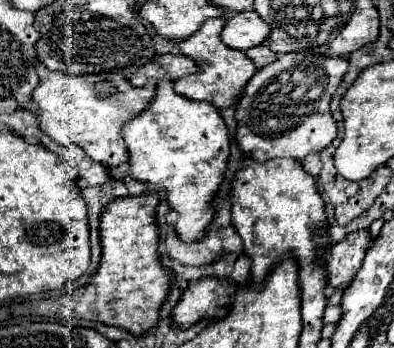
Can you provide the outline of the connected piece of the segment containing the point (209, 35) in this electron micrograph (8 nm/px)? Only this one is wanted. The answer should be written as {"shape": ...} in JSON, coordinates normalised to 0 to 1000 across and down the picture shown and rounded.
{"shape":[[[538,49],[538,55],[523,55],[497,95],[452,118],[457,152],[492,170],[492,181],[503,187],[503,210],[477,216],[477,221],[457,221],[442,239],[447,267],[457,267],[477,284],[497,284],[497,290],[528,290],[553,313],[594,302],[599,284],[609,279],[619,244],[629,239],[629,227],[650,210],[645,181],[624,164],[619,147],[584,141],[579,129],[563,124],[563,112],[558,112],[563,78],[569,78],[569,55],[563,49]]]}

